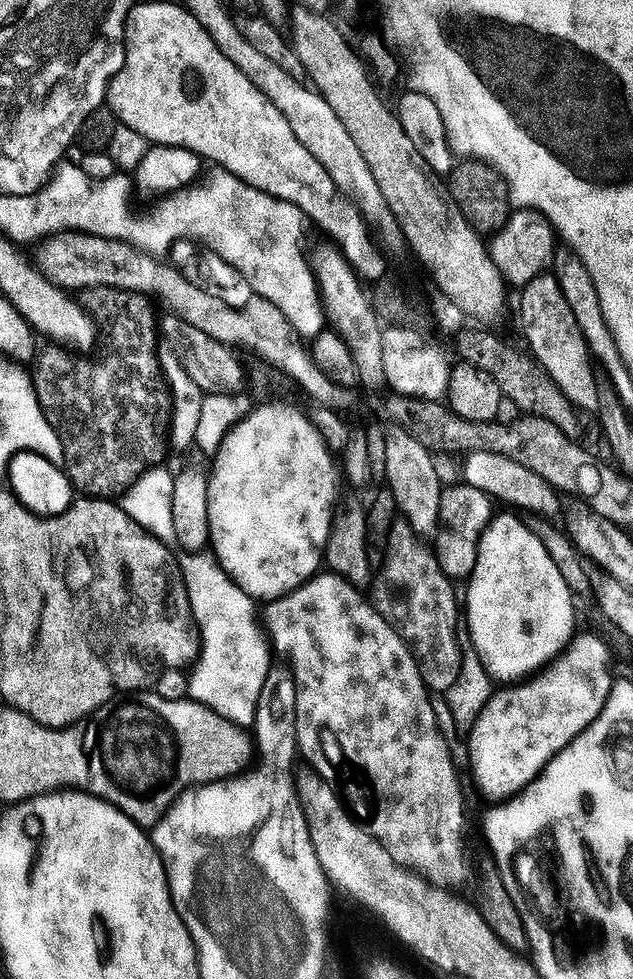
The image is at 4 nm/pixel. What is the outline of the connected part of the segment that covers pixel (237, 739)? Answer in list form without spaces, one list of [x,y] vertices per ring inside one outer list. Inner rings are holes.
[[[168,698],[164,704],[160,704],[160,716],[164,716],[164,720],[168,720],[172,728],[176,728],[176,736],[180,736],[180,780],[192,780],[192,776],[196,776],[196,780],[202,780],[205,784],[219,784],[247,773],[253,767],[254,740],[241,725],[225,720],[224,717],[189,698]],[[192,744],[196,744],[196,752],[188,752]]]

